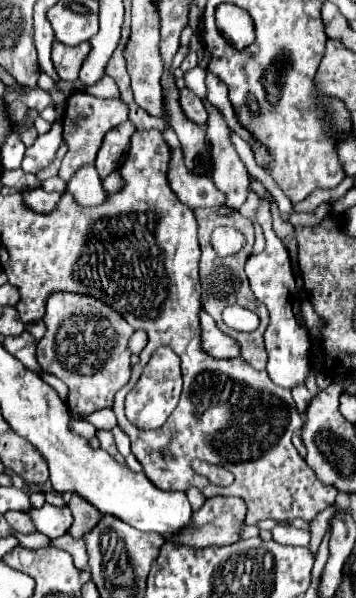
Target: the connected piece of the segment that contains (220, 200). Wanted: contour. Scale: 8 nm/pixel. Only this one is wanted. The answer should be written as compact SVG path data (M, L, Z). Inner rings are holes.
M170 124L164 130L164 140L172 150L170 168L168 168L168 182L170 182L170 188L174 190L174 194L178 196L178 200L186 202L186 206L190 206L190 208L224 206L226 196L214 186L214 182L210 178L192 174L186 168L184 158L182 158L182 146L178 142L176 132L170 128Z

